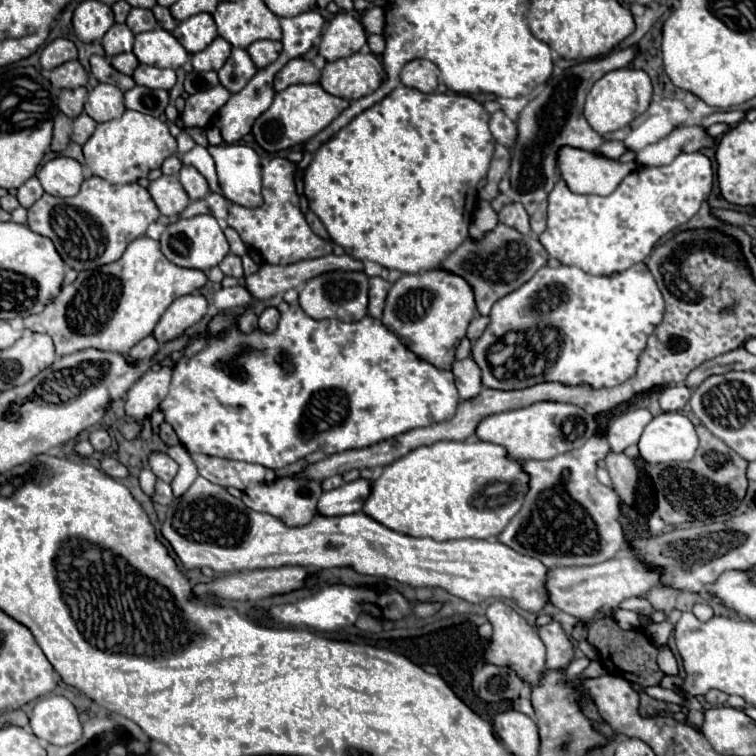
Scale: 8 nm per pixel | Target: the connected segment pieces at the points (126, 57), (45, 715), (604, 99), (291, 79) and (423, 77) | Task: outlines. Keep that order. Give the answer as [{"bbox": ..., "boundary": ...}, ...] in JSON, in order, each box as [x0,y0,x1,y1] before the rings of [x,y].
[{"bbox":[111,54,139,76],"boundary":[[[117,54],[117,56],[111,58],[111,64],[113,64],[119,72],[131,76],[131,74],[135,72],[135,68],[139,66],[139,60],[135,58],[135,54]]]},{"bbox":[29,696,81,746],"boundary":[[[63,696],[41,698],[29,716],[29,726],[37,738],[55,746],[67,746],[81,738],[79,714]]]},{"bbox":[585,68,653,134],"boundary":[[[619,68],[619,70],[607,72],[601,80],[593,84],[593,88],[587,94],[585,118],[599,134],[615,132],[627,126],[629,122],[633,122],[639,114],[643,114],[649,108],[651,94],[653,94],[653,86],[647,72],[633,70],[633,68]]]},{"bbox":[275,58,321,92],"boundary":[[[293,58],[283,66],[283,70],[277,72],[275,90],[281,92],[293,84],[317,84],[319,80],[321,80],[321,72],[309,60]]]},{"bbox":[401,60,439,92],"boundary":[[[411,60],[401,70],[401,82],[419,92],[435,92],[439,86],[439,68],[431,60]]]}]

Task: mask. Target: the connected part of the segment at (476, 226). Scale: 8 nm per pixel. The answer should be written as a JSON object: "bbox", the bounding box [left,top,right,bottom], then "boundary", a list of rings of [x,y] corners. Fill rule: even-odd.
{"bbox":[469,200,499,242],"boundary":[[[479,200],[475,216],[473,216],[473,222],[469,226],[469,238],[475,240],[475,242],[479,242],[497,224],[499,224],[499,218],[497,218],[497,212],[493,210],[493,206],[487,200]]]}

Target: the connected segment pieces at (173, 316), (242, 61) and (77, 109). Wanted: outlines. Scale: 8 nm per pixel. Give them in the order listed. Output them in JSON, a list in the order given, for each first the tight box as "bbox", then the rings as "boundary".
[{"bbox":[153,294,207,344],"boundary":[[[189,294],[173,300],[173,304],[165,310],[161,320],[157,322],[153,336],[159,344],[171,342],[185,334],[187,328],[197,324],[207,312],[207,300],[201,294]]]},{"bbox":[219,48,257,92],"boundary":[[[233,48],[229,60],[219,70],[219,80],[229,92],[239,92],[257,72],[251,56],[245,48]]]},{"bbox":[59,88,87,118],"boundary":[[[75,88],[75,90],[61,90],[59,94],[59,110],[69,116],[69,118],[77,118],[83,112],[83,104],[87,98],[87,90],[85,88]]]}]

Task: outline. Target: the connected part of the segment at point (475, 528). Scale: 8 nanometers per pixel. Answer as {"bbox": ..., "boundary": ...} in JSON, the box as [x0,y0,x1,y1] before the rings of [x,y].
{"bbox":[363,442,529,542],"boundary":[[[435,442],[385,466],[381,476],[371,480],[371,494],[363,504],[363,512],[383,526],[415,538],[427,536],[441,542],[459,538],[487,540],[495,538],[507,526],[509,518],[517,514],[527,490],[527,480],[529,476],[521,474],[521,464],[509,460],[503,446],[491,442]]]}

